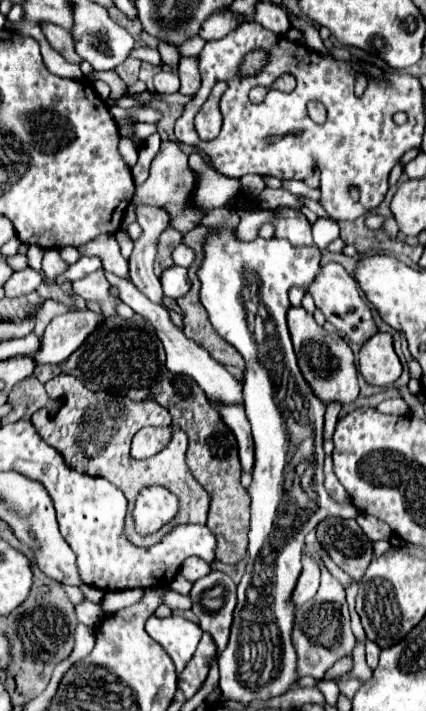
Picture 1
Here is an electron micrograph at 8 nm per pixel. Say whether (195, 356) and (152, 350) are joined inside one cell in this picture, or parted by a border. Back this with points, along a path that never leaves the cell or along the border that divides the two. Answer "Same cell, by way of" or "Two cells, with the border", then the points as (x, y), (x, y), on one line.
Two cells, with the border (149, 323), (153, 326), (153, 331), (155, 331), (163, 344), (164, 363), (170, 369), (170, 372), (190, 375), (198, 384)

